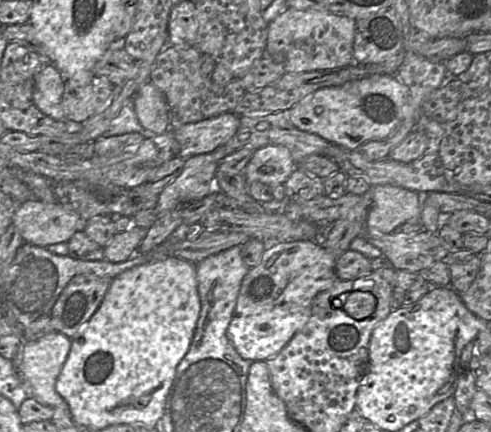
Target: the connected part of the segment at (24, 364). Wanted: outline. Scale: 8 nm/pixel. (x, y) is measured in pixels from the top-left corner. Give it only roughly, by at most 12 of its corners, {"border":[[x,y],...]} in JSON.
{"border":[[53,332],[20,350],[28,397],[70,414],[56,381],[71,339]]}

